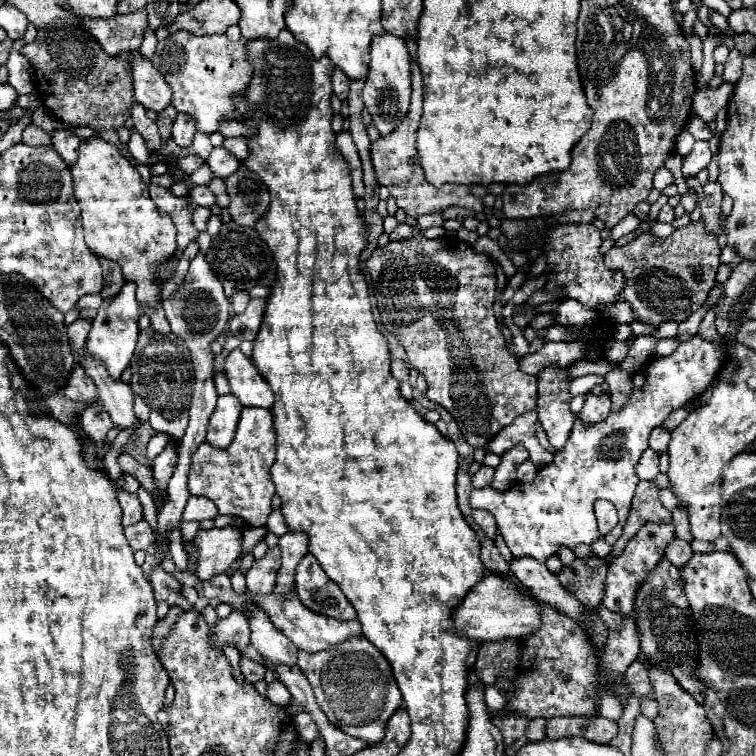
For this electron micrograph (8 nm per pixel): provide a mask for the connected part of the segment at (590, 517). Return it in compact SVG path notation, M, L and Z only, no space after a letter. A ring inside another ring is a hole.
M700 336L682 342L674 354L648 362L634 374L632 396L618 414L610 414L602 424L592 426L584 426L576 420L564 448L554 454L552 464L536 472L534 482L504 492L492 486L472 488L470 508L486 510L496 518L498 530L514 558L528 556L544 564L546 558L558 554L558 546L574 550L578 544L592 544L600 538L594 502L604 498L616 506L620 518L616 528L604 536L604 540L614 546L622 534L634 490L640 482L634 466L648 448L650 432L662 424L672 410L700 396L712 384L724 360L726 354Z

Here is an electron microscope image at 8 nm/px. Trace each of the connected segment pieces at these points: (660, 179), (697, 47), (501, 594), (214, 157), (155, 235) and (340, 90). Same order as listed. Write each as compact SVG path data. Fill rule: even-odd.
M660 168L658 172L656 172L656 176L654 176L654 188L658 190L658 192L662 192L666 186L670 186L670 184L674 184L674 174L668 170L668 168Z
M696 32L690 38L690 56L692 56L692 68L694 72L698 72L702 66L702 40L698 38Z
M486 574L482 582L474 590L468 592L468 596L460 602L460 606L454 610L454 624L456 630L472 640L502 640L502 638L526 638L538 632L542 620L538 604L514 584L506 584L500 576Z
M222 146L214 148L206 162L208 162L210 170L214 172L214 176L218 176L218 178L226 178L226 176L234 174L238 170L238 166L240 166L240 162Z
M98 136L90 138L88 142L80 142L80 158L74 168L70 168L76 188L76 200L82 208L82 222L84 222L84 238L86 246L92 254L114 260L120 264L124 280L132 280L136 288L136 298L140 304L156 308L160 302L160 266L174 258L176 254L176 228L170 216L158 212L158 206L148 196L148 186L142 182L136 168L118 152L116 146L100 140Z
M336 68L334 76L332 76L332 88L334 88L334 94L336 94L341 101L347 100L348 84L350 84L350 80L346 80L344 72Z

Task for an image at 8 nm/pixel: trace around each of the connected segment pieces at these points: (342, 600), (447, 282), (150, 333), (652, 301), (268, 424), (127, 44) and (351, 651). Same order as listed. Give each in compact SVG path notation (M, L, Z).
M306 554L300 560L294 584L298 598L308 610L336 620L356 618L356 612L352 604L346 600L344 592L326 576L326 572L312 554Z
M418 234L374 250L366 268L384 328L400 340L408 354L408 362L426 376L426 398L452 414L464 440L472 448L484 448L502 428L536 408L536 376L520 372L516 358L506 348L506 340L492 310L496 270L486 254L474 252L466 242L454 236L428 240Z
M150 326L148 330L142 330L138 336L130 368L132 368L130 386L134 394L140 396L150 408L150 426L156 432L166 432L174 440L180 440L188 426L188 410L194 388L192 358L186 344L182 344L178 336L160 334Z
M690 222L688 226L678 228L670 238L664 240L664 250L654 260L606 260L610 268L624 272L626 290L622 290L622 298L630 304L640 322L652 326L660 326L666 320L684 322L694 310L698 310L706 302L708 292L714 286L716 270L720 266L720 262L714 262L720 256L720 248L716 244L716 238L708 238L704 232L706 230L702 222Z
M244 408L240 414L236 438L226 450L200 444L194 452L194 464L188 476L188 490L194 496L210 498L220 514L240 516L248 526L264 526L272 512L274 484L270 480L270 466L276 460L276 436L270 410Z
M146 10L118 14L110 20L84 20L82 26L90 32L102 46L102 50L110 56L118 56L124 52L138 50L148 28Z
M358 634L314 654L302 650L298 656L298 668L306 674L320 710L334 726L370 744L382 742L388 720L404 702L388 660L374 644Z

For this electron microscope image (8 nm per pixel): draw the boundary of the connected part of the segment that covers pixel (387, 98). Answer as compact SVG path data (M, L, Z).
M382 34L372 40L370 50L370 74L364 84L362 100L366 110L372 114L374 126L380 130L382 136L394 132L398 122L408 114L410 108L410 54L406 48L406 42L398 36Z

